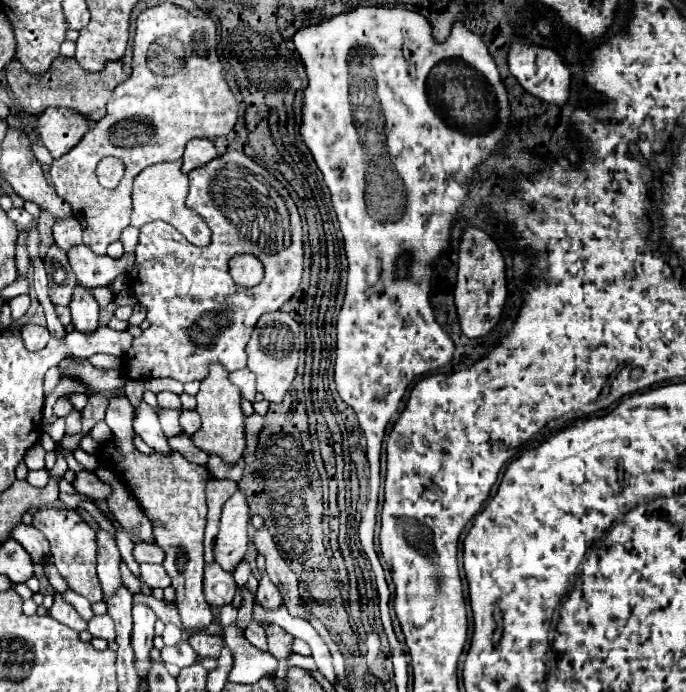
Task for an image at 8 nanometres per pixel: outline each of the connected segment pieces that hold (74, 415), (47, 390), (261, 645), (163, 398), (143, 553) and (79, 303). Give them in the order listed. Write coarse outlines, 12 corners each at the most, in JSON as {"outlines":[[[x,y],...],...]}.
{"outlines":[[[78,409],[66,417],[66,435],[82,433],[82,417]],[[58,367],[44,377],[44,395],[48,397],[60,383]],[[253,620],[244,632],[248,641],[268,651],[267,624]],[[160,391],[158,405],[164,409],[182,407],[178,395]],[[134,543],[138,563],[162,563],[164,551],[156,543]],[[76,285],[70,311],[78,331],[98,327],[92,289]]]}

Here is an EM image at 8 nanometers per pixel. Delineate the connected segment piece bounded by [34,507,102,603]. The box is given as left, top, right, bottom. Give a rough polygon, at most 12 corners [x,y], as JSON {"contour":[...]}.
{"contour":[[38,509],[68,587],[102,601],[96,533],[76,511]]}

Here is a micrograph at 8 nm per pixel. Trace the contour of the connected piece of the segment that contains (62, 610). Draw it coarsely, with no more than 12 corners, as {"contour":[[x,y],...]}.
{"contour":[[54,595],[50,613],[56,621],[84,631],[88,623],[70,603]]}

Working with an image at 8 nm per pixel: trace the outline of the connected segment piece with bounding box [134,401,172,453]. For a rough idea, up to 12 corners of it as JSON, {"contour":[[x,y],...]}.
{"contour":[[140,401],[134,433],[158,453],[170,453],[154,409]]}

